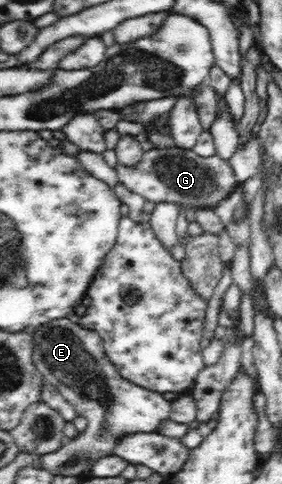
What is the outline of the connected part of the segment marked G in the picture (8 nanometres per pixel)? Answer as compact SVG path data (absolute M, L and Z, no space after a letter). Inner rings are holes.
M156 148L146 151L142 160L134 166L127 167L120 163L115 166L119 182L136 194L143 196L146 201L174 202L185 208L197 209L214 208L221 200L228 198L239 188L231 165L222 160L217 154L211 157L200 157L192 149Z

